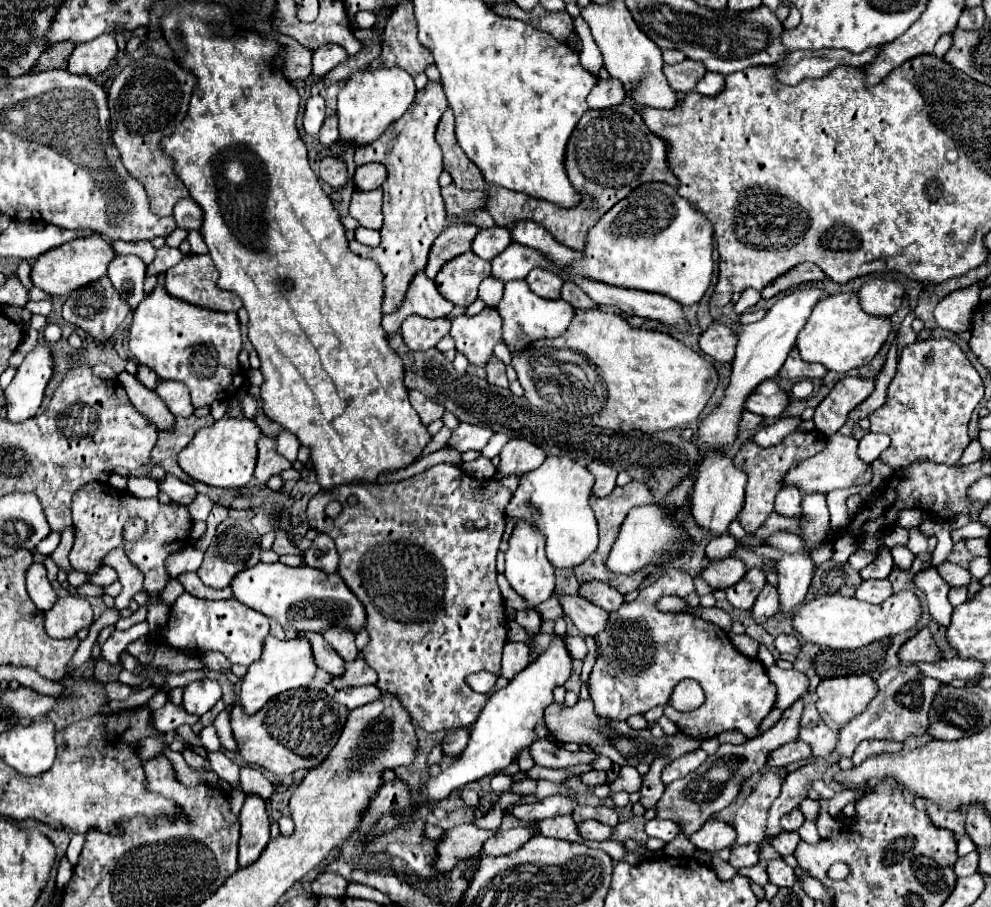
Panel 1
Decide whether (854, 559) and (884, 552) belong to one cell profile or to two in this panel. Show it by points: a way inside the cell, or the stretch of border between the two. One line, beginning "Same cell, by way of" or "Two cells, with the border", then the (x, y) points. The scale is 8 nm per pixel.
Two cells, with the border (860, 573), (860, 570), (862, 570), (862, 568), (866, 568), (868, 564), (872, 564), (872, 562), (876, 560), (876, 556), (878, 556), (878, 550)

